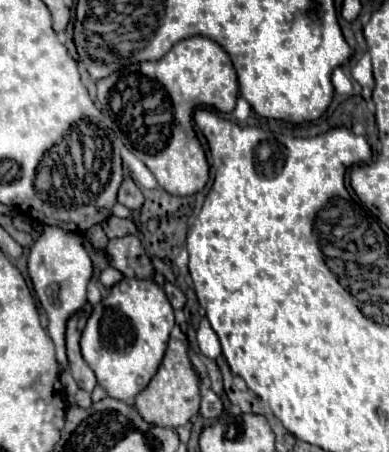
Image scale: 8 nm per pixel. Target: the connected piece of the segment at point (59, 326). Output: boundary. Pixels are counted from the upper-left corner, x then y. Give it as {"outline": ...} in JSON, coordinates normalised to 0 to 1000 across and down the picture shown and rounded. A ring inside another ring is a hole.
{"outline":[[[116,500],[105,522],[80,544],[69,588],[75,588],[75,611],[85,619],[95,659],[126,704],[121,735],[141,761],[152,819],[172,819],[177,801],[167,783],[167,721],[172,721],[172,708],[224,668],[224,655],[219,655],[224,628],[239,611],[239,584],[224,553],[213,549],[213,527],[203,518],[167,513],[162,504]]]}

